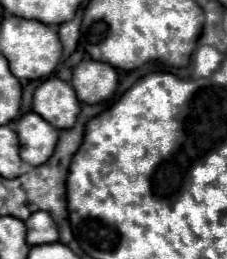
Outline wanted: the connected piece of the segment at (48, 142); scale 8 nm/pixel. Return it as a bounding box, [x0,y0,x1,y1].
[16,112,58,166]

